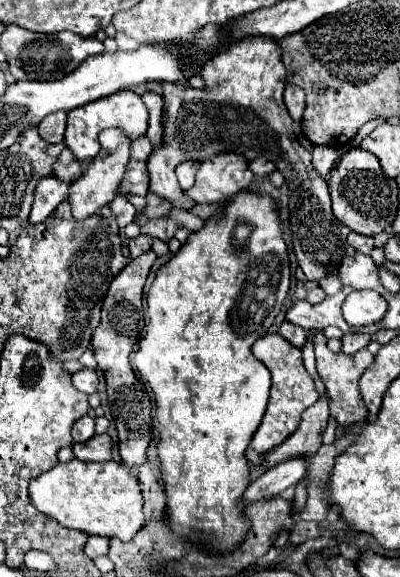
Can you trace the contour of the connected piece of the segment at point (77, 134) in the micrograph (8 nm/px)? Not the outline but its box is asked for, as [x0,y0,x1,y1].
[65,90,147,160]

